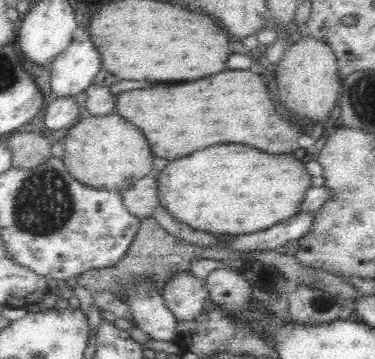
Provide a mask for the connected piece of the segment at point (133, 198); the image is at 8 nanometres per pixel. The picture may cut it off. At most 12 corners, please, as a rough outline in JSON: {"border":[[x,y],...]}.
{"border":[[153,171],[122,193],[123,205],[141,220],[159,202]]}

